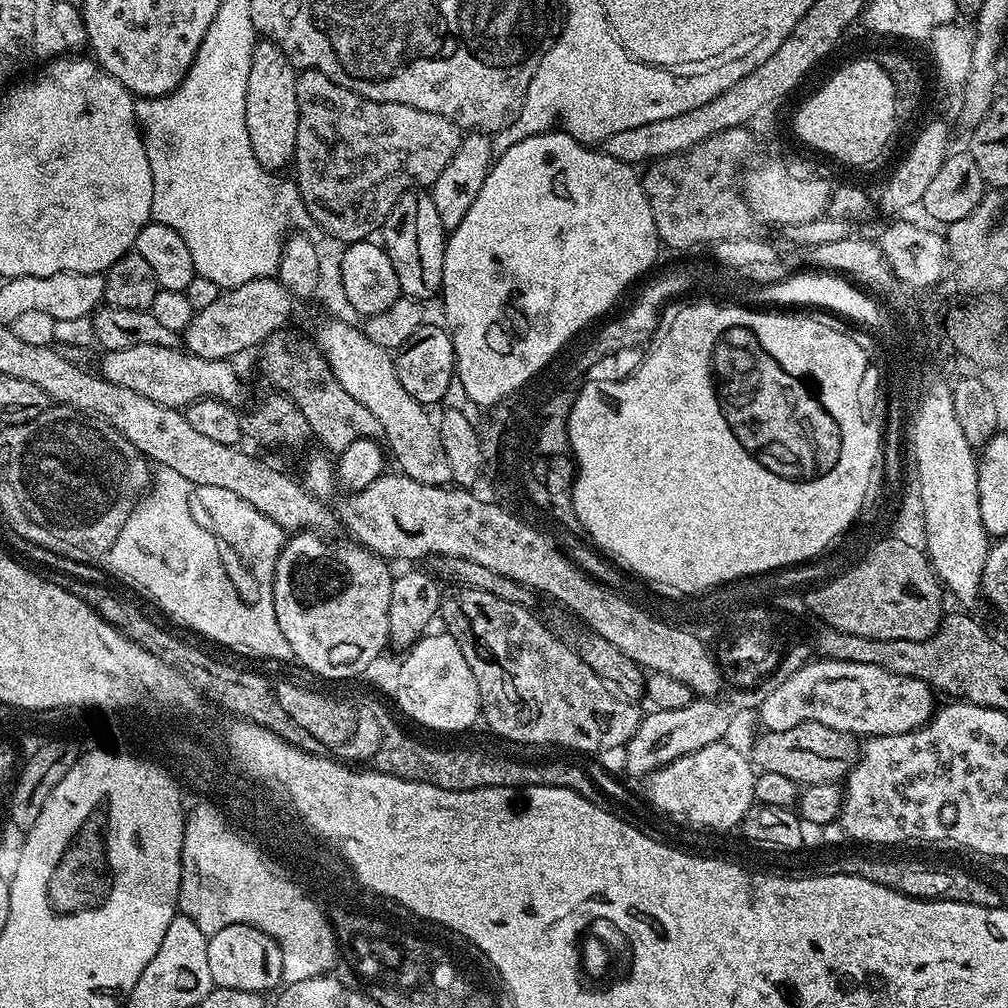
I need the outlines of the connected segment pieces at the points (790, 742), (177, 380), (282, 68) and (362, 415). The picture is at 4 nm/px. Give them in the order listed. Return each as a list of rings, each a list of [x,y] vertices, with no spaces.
[[[802,722],[798,726],[790,726],[790,730],[778,730],[770,732],[761,731],[761,736],[752,744],[750,759],[760,772],[769,772],[770,774],[783,774],[790,778],[798,786],[807,786],[809,784],[831,784],[840,782],[847,777],[856,765],[856,760],[860,757],[861,745],[857,737],[850,732],[839,732],[830,726],[822,726],[822,722]]]
[[[157,343],[105,351],[102,355],[98,372],[104,380],[127,386],[159,405],[184,410],[202,399],[221,399],[238,404],[244,394],[231,361],[198,358],[177,347],[158,346]]]
[[[267,38],[257,43],[255,50],[252,51],[250,78],[246,81],[246,128],[250,130],[250,146],[254,150],[254,158],[258,158],[261,166],[269,170],[282,170],[282,162],[286,162],[286,156],[291,156],[290,148],[296,148],[294,134],[298,134],[297,75],[297,69],[293,68],[277,44],[273,44]]]
[[[288,331],[275,332],[269,340],[264,341],[260,368],[275,391],[283,392],[292,399],[294,406],[298,406],[298,410],[302,410],[306,422],[310,422],[313,437],[317,441],[320,439],[332,454],[344,452],[350,442],[383,437],[383,428],[378,419],[342,388],[315,339],[311,335]]]

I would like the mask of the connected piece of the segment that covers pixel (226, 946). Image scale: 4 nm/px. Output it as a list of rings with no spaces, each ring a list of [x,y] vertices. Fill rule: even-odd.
[[[245,924],[222,926],[222,930],[209,935],[206,954],[210,961],[210,978],[217,988],[268,994],[271,993],[271,988],[279,989],[284,980],[282,950],[278,942],[273,936],[254,926]]]

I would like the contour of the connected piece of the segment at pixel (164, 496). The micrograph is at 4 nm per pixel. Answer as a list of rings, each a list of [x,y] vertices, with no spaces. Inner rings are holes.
[[[157,467],[154,472],[154,487],[150,494],[145,495],[137,503],[136,511],[126,518],[126,526],[122,526],[122,534],[118,534],[118,542],[110,546],[106,557],[106,568],[111,571],[128,588],[133,588],[136,592],[141,592],[144,596],[149,596],[158,607],[164,612],[169,612],[180,624],[185,624],[188,628],[193,628],[196,632],[201,632],[208,640],[213,640],[216,644],[225,644],[228,648],[237,648],[240,652],[253,652],[256,656],[261,656],[264,660],[289,660],[293,659],[290,650],[290,642],[286,642],[286,634],[278,630],[278,618],[274,614],[274,570],[278,562],[278,554],[284,549],[286,533],[283,528],[279,528],[266,514],[262,514],[238,494],[230,494],[230,490],[221,490],[218,486],[198,486],[190,482],[190,478],[182,478],[182,474],[177,474],[169,468]]]

